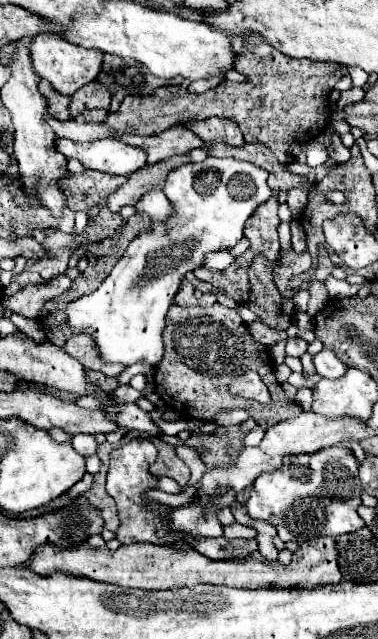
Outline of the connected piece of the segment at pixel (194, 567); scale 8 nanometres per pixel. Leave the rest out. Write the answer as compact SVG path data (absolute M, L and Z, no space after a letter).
M316 537L302 543L286 567L280 563L272 565L272 561L264 559L258 551L250 553L244 559L212 561L200 555L196 549L174 549L174 547L152 545L152 543L122 545L118 551L110 551L108 547L56 549L52 545L44 545L32 555L26 567L36 573L66 571L102 583L114 583L120 587L138 587L138 589L178 589L178 587L192 587L198 583L226 585L226 587L294 587L294 585L314 587L324 583L340 583L342 579L336 561L334 541L336 541L334 537Z

